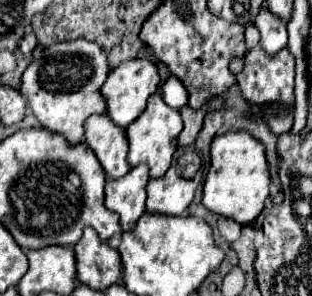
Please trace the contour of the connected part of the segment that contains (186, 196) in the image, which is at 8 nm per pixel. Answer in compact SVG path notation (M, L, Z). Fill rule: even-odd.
M174 162L174 166L170 166L164 178L152 178L148 182L146 210L170 216L182 216L190 206L200 180L202 172L198 172L194 178L184 178L178 162Z

